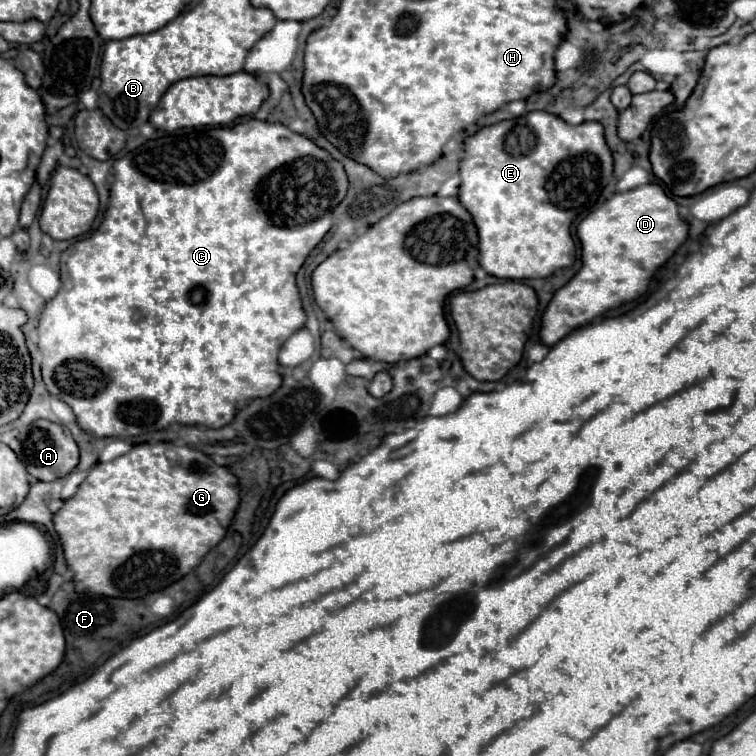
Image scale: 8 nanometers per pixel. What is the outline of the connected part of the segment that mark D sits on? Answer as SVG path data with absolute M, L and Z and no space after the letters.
M643 184L627 192L617 192L611 200L607 200L601 208L591 212L579 226L577 236L581 240L583 252L583 268L577 276L555 292L543 314L541 326L541 342L547 346L555 346L561 338L571 334L575 328L589 324L597 316L603 316L607 310L613 310L621 304L633 302L649 290L651 278L657 270L675 254L675 250L689 238L689 224L679 214L679 204L665 194L659 184Z

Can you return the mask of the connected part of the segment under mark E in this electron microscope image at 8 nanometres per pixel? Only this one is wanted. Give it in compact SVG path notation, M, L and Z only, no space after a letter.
M529 112L525 116L481 128L477 134L467 138L459 174L459 202L471 210L471 216L479 226L481 268L491 276L507 280L547 278L559 268L573 266L575 242L571 238L571 224L579 212L589 210L589 206L597 202L603 188L613 180L613 154L605 142L605 130L599 122L571 126L555 114Z

